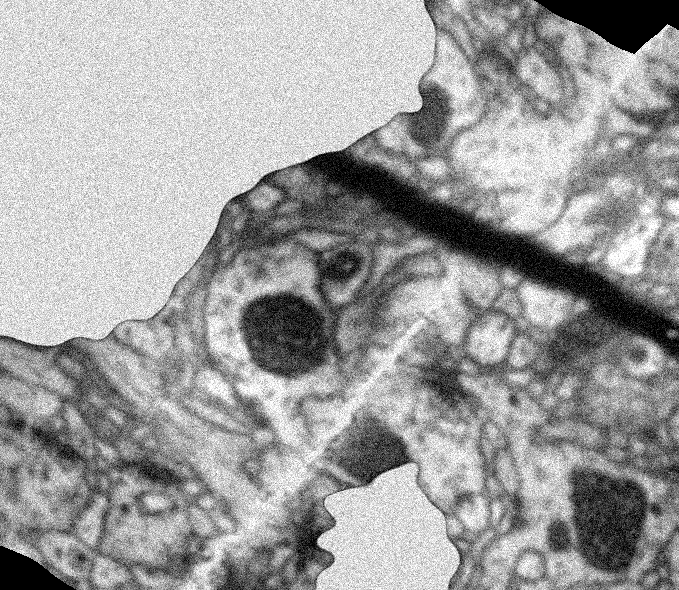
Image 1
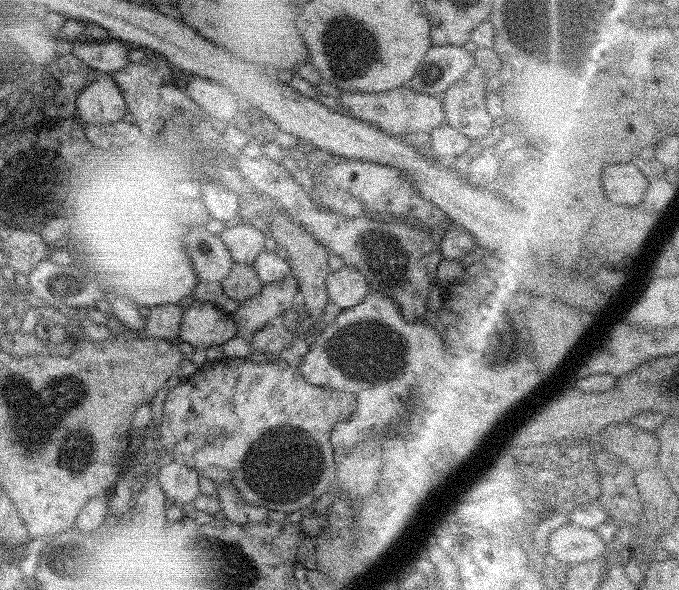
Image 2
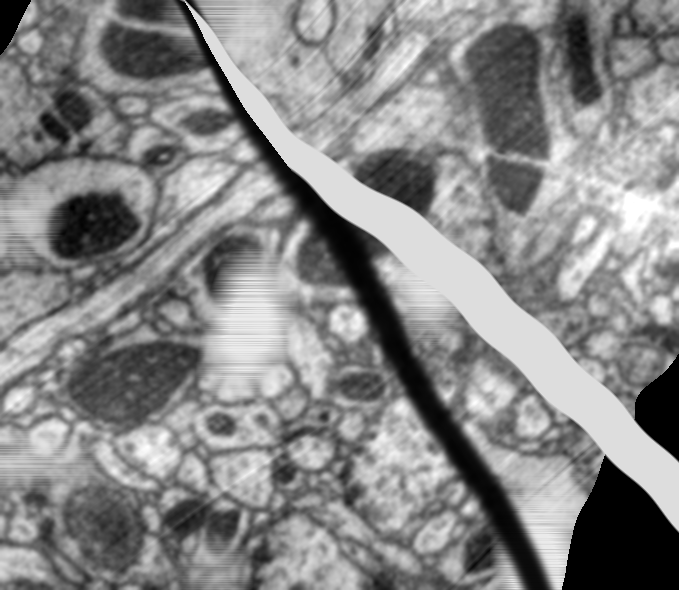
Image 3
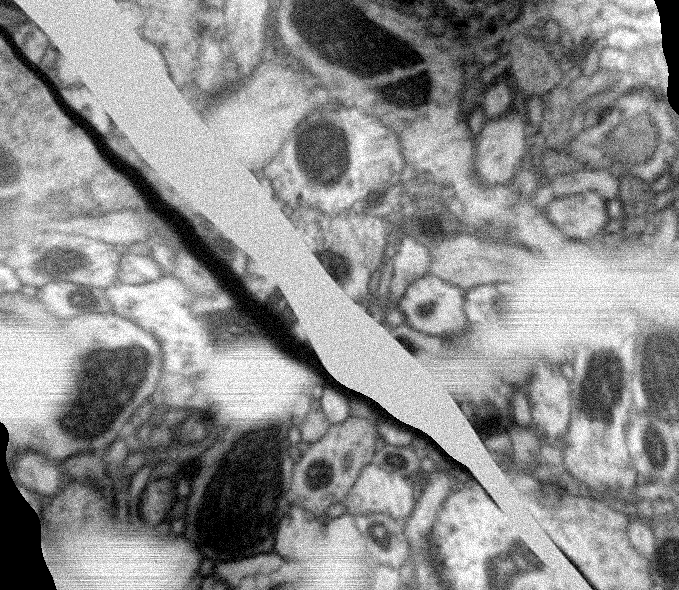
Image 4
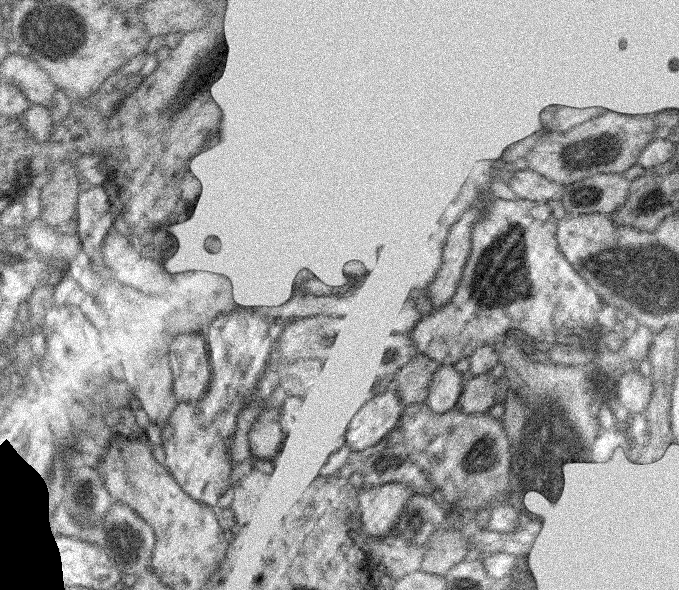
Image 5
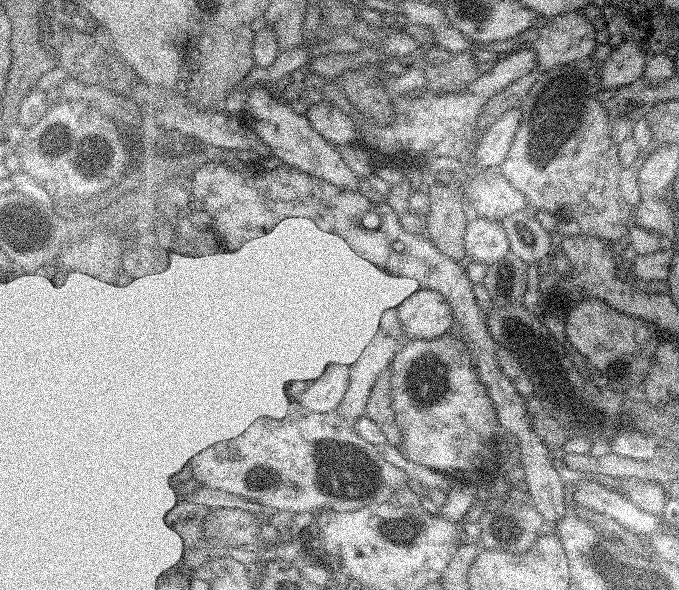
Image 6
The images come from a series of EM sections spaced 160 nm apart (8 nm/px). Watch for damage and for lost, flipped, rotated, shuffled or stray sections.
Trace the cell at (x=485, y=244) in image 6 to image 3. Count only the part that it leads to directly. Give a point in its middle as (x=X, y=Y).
(x=275, y=380)

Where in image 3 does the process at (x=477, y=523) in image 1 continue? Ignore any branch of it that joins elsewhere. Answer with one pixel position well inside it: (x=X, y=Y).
(x=432, y=539)

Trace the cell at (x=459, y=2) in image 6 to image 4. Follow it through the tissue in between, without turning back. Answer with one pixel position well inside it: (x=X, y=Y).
(x=156, y=504)

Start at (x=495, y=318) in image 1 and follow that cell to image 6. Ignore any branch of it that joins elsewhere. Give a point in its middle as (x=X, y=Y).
(x=427, y=315)

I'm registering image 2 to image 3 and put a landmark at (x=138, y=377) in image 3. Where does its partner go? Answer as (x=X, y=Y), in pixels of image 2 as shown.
(x=205, y=152)

